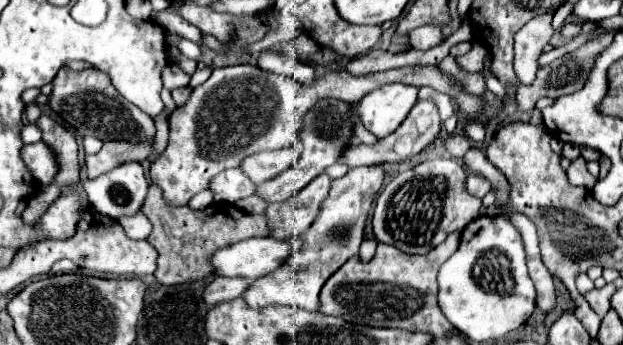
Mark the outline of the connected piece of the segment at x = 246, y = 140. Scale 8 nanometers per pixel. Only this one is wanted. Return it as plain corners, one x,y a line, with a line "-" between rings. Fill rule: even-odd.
238,64
238,66
226,66
226,68
214,68
214,70
212,70
212,74
210,74
210,78
208,78
208,80
206,80
204,84
200,84
200,86
196,86
196,88
192,90
192,94
190,94
190,98
188,98
188,102
186,102
184,106
180,106
180,108
176,108
176,110
174,110
174,112
172,112
172,114
168,116
168,124
170,124
170,138
168,138
168,148
166,148
166,150
164,150
164,152
162,152
162,154
158,156
158,160
156,160
156,162
154,162
152,166
150,166
150,182
152,182
152,184
156,184
156,186
158,186
160,190
162,190
162,196
164,196
164,200
166,200
166,202
168,202
170,206
184,206
184,204
188,204
188,202
190,202
190,198
192,198
194,194
198,194
200,190
206,190
206,186
208,186
208,182
210,182
210,180
212,180
212,178
214,178
216,174
220,174
222,170
228,170
228,168
236,168
236,166
240,166
240,162
242,162
242,160
244,160
246,156
250,156
250,154
254,154
254,152
262,152
262,150
278,150
278,148
286,148
286,146
300,146
300,134
302,134
302,130
304,130
304,124
302,124
302,122
304,122
304,114
306,114
306,112
308,112
308,110
310,110
310,108
312,108
312,106
314,106
316,102
320,102
320,100
324,100
324,98
338,98
338,100
342,100
342,102
346,102
346,104
354,104
354,102
358,102
358,98
362,98
362,96
364,96
366,92
370,92
370,90
374,90
374,88
380,88
380,86
384,86
384,84
392,84
392,82
404,82
404,84
412,84
412,86
422,86
422,84
424,84
424,86
432,86
432,88
436,88
436,90
440,90
440,92
446,92
446,94
450,94
450,96
452,96
452,98
456,100
456,104
458,104
458,110
460,110
460,114
462,114
462,118
464,118
464,120
468,120
468,118
476,118
476,116
480,116
480,114
484,112
484,104
482,104
482,100
480,100
478,96
472,96
472,94
466,94
466,92
462,92
462,88
460,88
460,86
458,86
456,82
452,82
452,80
450,80
450,78
448,78
446,74
442,74
442,72
440,72
440,70
436,68
436,66
406,66
406,68
392,68
392,70
384,70
384,72
370,72
370,74
366,74
366,76
352,76
352,74
350,74
350,72
346,72
346,70
332,70
332,72
322,72
322,74
318,76
318,78
314,78
314,82
312,82
310,86
302,86
302,84
300,84
298,80
294,80
294,78
282,78
282,76
278,76
278,74
270,74
270,72
266,72
266,70
262,70
262,68
258,68
258,66
254,66
254,64
-
280,86
290,86
290,88
292,88
292,114
290,114
290,116
288,116
288,114
284,112
284,108
290,108
290,104
286,102
286,100
288,100
288,94
286,94
286,92
282,94
282,90
280,90

